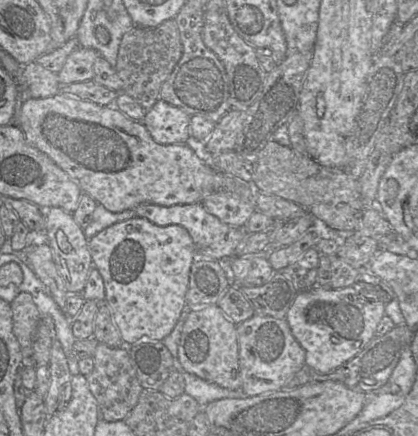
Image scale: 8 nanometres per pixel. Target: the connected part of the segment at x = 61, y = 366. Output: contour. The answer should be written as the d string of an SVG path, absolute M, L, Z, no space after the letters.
M56 341L47 366L38 367L37 372L34 367L25 367L22 370L22 385L42 396L48 417L48 414L57 410L60 392L66 383L71 383L72 376L69 359Z

